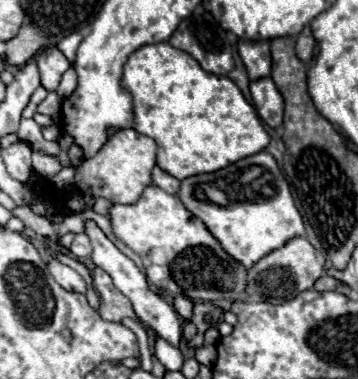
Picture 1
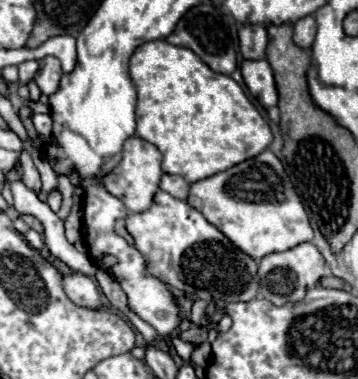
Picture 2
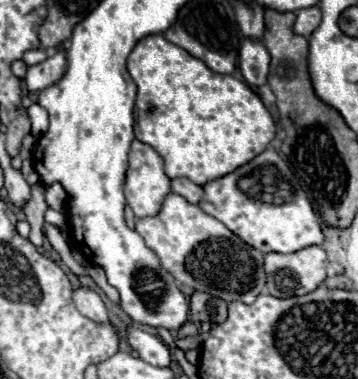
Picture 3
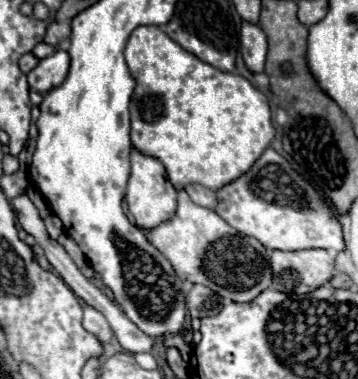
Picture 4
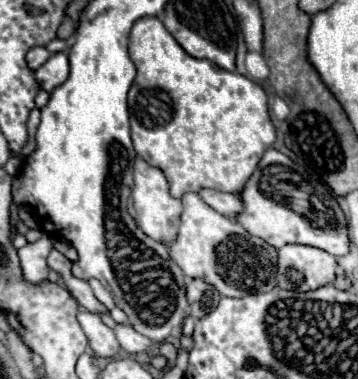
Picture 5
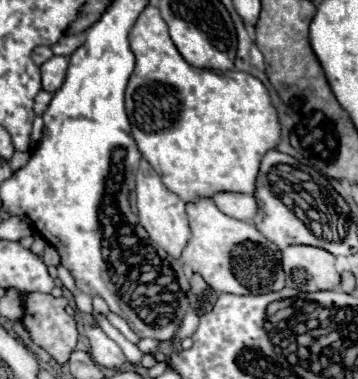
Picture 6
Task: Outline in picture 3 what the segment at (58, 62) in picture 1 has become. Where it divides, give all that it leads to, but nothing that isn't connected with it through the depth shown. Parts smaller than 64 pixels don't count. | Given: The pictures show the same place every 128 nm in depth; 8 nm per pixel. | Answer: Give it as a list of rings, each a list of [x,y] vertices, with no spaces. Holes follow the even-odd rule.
[[[62,50],[50,54],[44,62],[30,66],[28,74],[26,74],[26,88],[30,92],[40,92],[48,86],[52,86],[54,82],[58,82],[64,74],[66,68],[66,54]]]

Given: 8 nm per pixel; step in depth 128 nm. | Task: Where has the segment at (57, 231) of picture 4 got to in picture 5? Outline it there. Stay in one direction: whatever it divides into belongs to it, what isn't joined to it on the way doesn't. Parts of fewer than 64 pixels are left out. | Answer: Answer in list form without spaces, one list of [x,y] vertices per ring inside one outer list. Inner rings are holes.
[[[44,232],[38,242],[26,244],[24,248],[18,250],[20,262],[22,262],[22,272],[28,282],[38,284],[48,278],[46,258],[48,258],[48,252],[52,250],[52,246],[54,246],[54,238]]]

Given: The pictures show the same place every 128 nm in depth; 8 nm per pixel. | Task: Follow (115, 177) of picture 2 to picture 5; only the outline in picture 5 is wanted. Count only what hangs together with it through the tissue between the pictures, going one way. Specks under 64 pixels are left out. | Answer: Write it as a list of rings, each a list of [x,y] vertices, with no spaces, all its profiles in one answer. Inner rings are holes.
[[[136,158],[136,162],[134,162],[132,200],[134,200],[134,210],[136,210],[136,224],[144,234],[148,234],[150,238],[164,242],[164,244],[174,242],[176,232],[178,232],[182,202],[178,198],[170,196],[170,184],[168,184],[164,172],[156,166],[150,166],[142,158]]]

